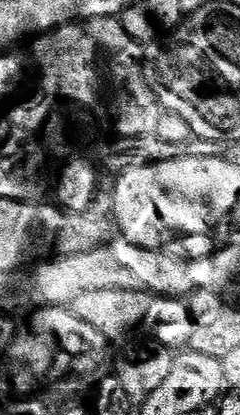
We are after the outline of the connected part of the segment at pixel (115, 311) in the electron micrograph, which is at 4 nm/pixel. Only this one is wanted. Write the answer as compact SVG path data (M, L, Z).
M95 291L82 293L82 297L72 300L70 309L86 325L94 325L98 333L105 335L109 341L124 339L135 327L149 331L151 338L164 347L187 348L192 342L194 324L188 312L187 302L167 295L151 295L137 291Z

